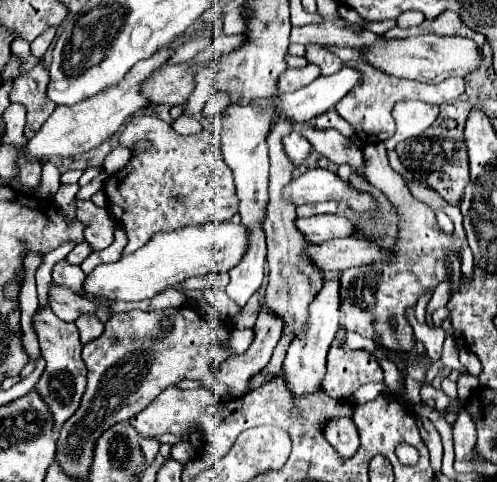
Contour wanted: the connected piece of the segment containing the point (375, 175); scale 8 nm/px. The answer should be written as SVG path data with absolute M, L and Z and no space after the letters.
M367 143L363 147L365 155L365 179L383 191L389 201L399 209L399 241L393 247L393 263L377 263L367 267L357 267L341 273L341 321L347 331L365 333L367 339L379 341L387 349L411 351L415 347L415 335L407 321L405 311L417 305L417 299L437 289L439 283L447 281L451 295L457 293L461 281L461 255L453 253L455 233L443 233L437 225L435 211L425 203L413 199L407 191L405 181L397 171L391 169L387 159L387 149L383 143Z

